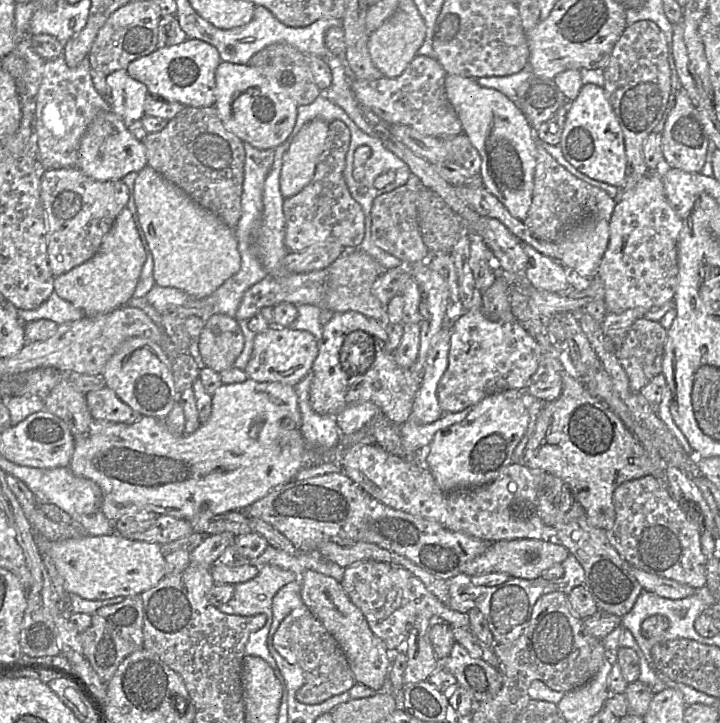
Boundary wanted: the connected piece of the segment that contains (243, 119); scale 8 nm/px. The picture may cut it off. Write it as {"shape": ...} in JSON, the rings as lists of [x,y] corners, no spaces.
{"shape":[[[222,61],[215,71],[215,83],[214,106],[227,130],[260,150],[274,150],[288,139],[296,124],[299,105],[264,75],[261,68]]]}

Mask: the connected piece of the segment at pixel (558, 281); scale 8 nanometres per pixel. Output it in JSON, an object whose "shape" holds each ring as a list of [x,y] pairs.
{"shape":[[[522,244],[528,257],[528,264],[523,273],[525,281],[537,290],[551,293],[567,291],[570,285],[565,267],[559,261],[539,253],[532,246]]]}

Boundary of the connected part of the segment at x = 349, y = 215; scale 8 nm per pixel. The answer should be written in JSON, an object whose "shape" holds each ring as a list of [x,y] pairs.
{"shape":[[[342,121],[330,122],[324,150],[311,182],[298,194],[284,198],[284,242],[288,252],[302,251],[320,242],[335,242],[345,249],[360,249],[365,235],[365,215],[351,196],[344,180],[350,139],[350,130]]]}

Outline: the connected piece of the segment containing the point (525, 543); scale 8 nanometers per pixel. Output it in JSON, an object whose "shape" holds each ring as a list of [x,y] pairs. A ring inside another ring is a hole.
{"shape":[[[507,539],[491,542],[486,551],[467,565],[463,574],[476,577],[488,573],[505,573],[511,578],[532,580],[550,567],[561,564],[569,551],[555,539]]]}

